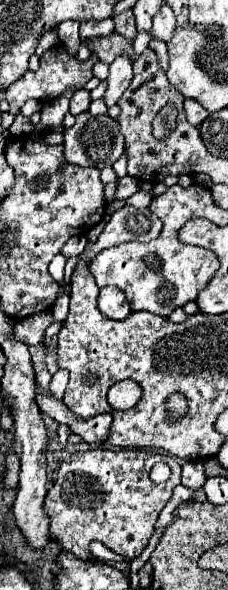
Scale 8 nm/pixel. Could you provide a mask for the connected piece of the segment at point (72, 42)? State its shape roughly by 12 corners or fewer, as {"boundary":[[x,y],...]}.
{"boundary":[[79,22],[59,24],[59,40],[77,54],[81,44]]}

